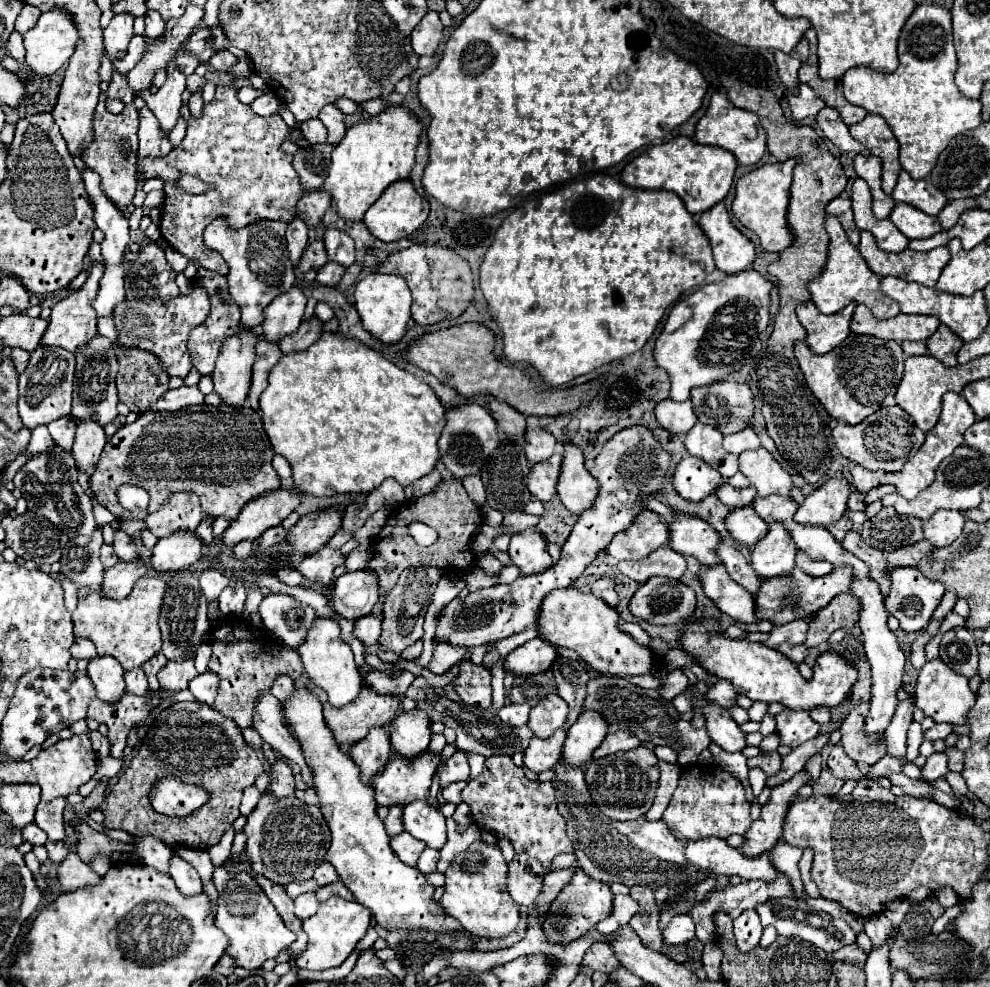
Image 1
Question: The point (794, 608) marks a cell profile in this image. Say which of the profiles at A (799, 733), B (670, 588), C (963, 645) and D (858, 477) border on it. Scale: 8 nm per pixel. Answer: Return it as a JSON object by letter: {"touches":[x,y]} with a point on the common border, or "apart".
{"A":"apart","B":"apart","C":"apart","D":"apart"}

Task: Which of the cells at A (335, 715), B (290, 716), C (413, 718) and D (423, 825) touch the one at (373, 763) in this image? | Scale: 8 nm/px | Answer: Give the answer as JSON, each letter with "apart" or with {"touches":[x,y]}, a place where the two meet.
{"A":{"touches":[367,733]},"B":{"touches":[358,765]},"C":{"touches":[389,739]},"D":"apart"}

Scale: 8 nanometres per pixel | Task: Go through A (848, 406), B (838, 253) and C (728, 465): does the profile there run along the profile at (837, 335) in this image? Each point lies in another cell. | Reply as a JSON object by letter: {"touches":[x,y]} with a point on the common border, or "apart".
{"A":{"touches":[825,352]},"B":{"touches":[831,313]},"C":"apart"}

